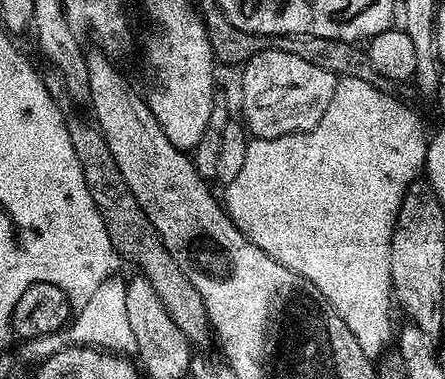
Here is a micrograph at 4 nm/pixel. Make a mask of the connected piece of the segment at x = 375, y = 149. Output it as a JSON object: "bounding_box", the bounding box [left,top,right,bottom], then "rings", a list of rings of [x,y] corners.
{"bounding_box":[225,78,416,360],"rings":[[[339,78],[325,116],[312,130],[280,138],[252,137],[241,172],[225,186],[225,209],[233,224],[273,260],[308,278],[345,320],[365,356],[372,360],[388,349],[387,341],[393,338],[391,241],[408,187],[401,186],[401,120],[413,120],[416,113],[379,88],[360,78]]]}

